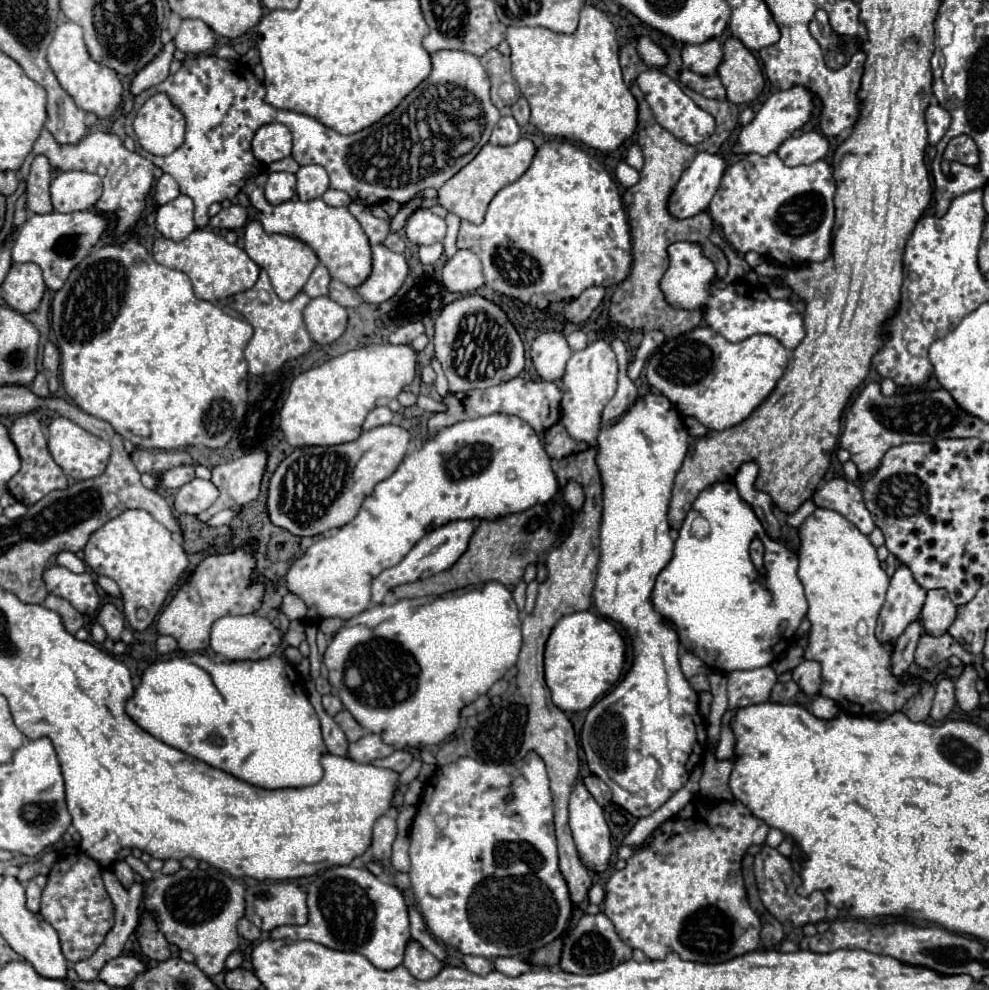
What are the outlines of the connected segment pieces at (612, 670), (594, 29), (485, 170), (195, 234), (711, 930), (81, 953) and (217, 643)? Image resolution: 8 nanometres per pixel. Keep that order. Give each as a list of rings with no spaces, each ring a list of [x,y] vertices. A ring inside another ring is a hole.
[[[592,611],[566,615],[556,623],[546,643],[546,683],[552,691],[552,701],[562,711],[590,709],[622,675],[626,663],[626,641],[618,629],[604,617]]]
[[[586,5],[580,13],[580,25],[572,35],[560,35],[546,27],[508,27],[506,41],[512,49],[512,75],[528,99],[532,115],[530,123],[546,135],[580,141],[592,149],[616,151],[636,131],[638,103],[626,87],[618,63],[616,29],[610,19],[596,7]]]
[[[520,139],[514,145],[508,147],[496,147],[486,143],[480,153],[466,165],[462,167],[452,179],[448,179],[440,189],[438,189],[438,203],[446,207],[450,213],[456,213],[460,219],[480,225],[484,221],[486,209],[492,201],[492,197],[512,181],[516,181],[530,165],[532,157],[536,153],[536,147],[530,139]]]
[[[206,229],[192,231],[180,243],[170,241],[166,237],[158,237],[152,245],[152,257],[160,265],[166,265],[166,267],[186,273],[192,281],[194,295],[198,299],[206,299],[206,301],[226,299],[240,291],[252,289],[254,283],[258,281],[258,273],[260,273],[260,267],[248,257],[248,253],[244,249],[228,243],[222,235],[216,235]]]
[[[740,801],[704,805],[690,817],[682,811],[658,825],[654,833],[634,849],[626,867],[608,879],[604,913],[612,919],[620,939],[634,949],[642,949],[648,959],[664,959],[668,953],[678,953],[686,961],[722,963],[754,951],[760,945],[762,925],[748,905],[742,879],[742,857],[750,845],[762,845],[766,835],[768,825],[756,819]]]
[[[84,851],[60,855],[48,873],[48,883],[42,891],[40,915],[56,929],[62,945],[62,955],[76,963],[88,959],[102,943],[114,925],[114,905],[106,893],[100,865]]]
[[[242,615],[242,617],[220,617],[212,625],[210,633],[210,647],[214,653],[224,655],[228,661],[256,661],[256,659],[266,659],[268,655],[276,653],[280,647],[280,631],[260,615]]]

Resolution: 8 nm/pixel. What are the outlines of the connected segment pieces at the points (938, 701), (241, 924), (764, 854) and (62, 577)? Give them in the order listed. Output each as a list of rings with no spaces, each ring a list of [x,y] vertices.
[[[944,677],[936,685],[936,697],[934,697],[934,707],[930,711],[930,717],[934,721],[942,721],[952,709],[954,709],[954,681]]]
[[[242,917],[242,919],[238,921],[238,933],[240,933],[244,939],[248,939],[248,941],[256,941],[256,939],[260,937],[260,929],[258,929],[256,925],[252,925],[246,917]]]
[[[764,845],[762,851],[754,857],[754,875],[756,875],[756,885],[758,885],[758,893],[760,899],[764,903],[764,907],[780,921],[780,923],[792,923],[794,927],[802,927],[808,923],[818,923],[826,917],[826,897],[822,891],[814,891],[808,897],[800,897],[798,895],[798,887],[802,883],[800,875],[792,871],[790,859],[780,855],[776,849]]]
[[[56,565],[44,571],[44,583],[50,593],[68,599],[80,613],[92,615],[100,605],[96,583],[90,573],[76,575],[66,567]]]

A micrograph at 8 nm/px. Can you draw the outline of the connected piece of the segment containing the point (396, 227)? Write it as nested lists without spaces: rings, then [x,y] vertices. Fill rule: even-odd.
[[[417,197],[416,199],[412,199],[408,203],[406,203],[391,220],[390,222],[390,231],[398,232],[402,228],[404,228],[406,220],[408,217],[416,210],[422,203],[422,198]]]

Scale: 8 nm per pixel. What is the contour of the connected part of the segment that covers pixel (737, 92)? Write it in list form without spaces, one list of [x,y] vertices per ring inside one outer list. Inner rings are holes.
[[[728,37],[724,43],[724,63],[718,67],[718,77],[726,89],[726,99],[740,105],[740,103],[750,103],[754,101],[762,89],[764,89],[764,75],[762,69],[750,49],[744,47],[744,43],[736,37]]]

